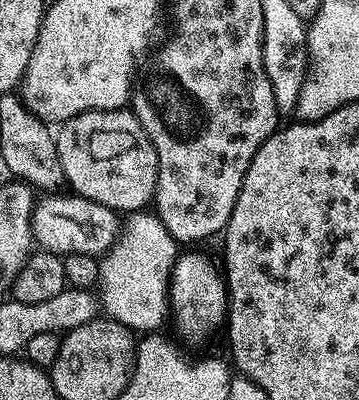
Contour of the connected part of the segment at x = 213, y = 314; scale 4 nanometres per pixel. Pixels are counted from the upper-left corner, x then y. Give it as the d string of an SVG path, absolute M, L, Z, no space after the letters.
M179 252L170 271L168 313L174 329L190 345L202 345L228 317L228 290L223 270L202 253Z

